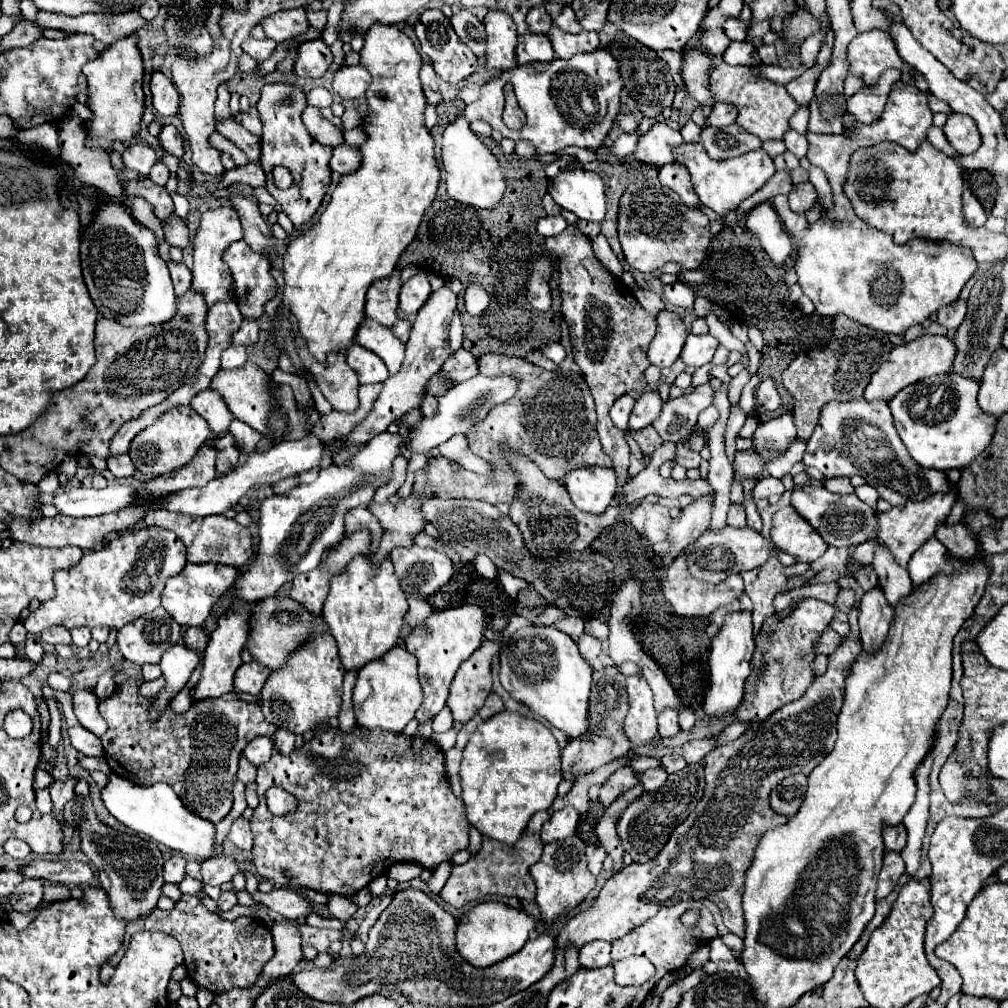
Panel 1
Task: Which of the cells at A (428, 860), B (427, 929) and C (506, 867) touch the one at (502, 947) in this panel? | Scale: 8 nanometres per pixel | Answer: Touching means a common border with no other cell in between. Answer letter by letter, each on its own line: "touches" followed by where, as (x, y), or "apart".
A: apart
B: touches (491, 964)
C: touches (472, 903)

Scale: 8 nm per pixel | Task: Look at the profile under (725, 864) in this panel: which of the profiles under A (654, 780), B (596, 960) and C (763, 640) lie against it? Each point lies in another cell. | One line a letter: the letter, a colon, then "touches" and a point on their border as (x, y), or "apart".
A: apart
B: touches (597, 939)
C: touches (784, 704)

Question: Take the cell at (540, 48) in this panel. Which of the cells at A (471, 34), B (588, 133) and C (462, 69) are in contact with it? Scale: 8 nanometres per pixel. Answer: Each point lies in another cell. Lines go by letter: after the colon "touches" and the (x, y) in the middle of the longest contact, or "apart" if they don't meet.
A: apart
B: touches (536, 62)
C: apart

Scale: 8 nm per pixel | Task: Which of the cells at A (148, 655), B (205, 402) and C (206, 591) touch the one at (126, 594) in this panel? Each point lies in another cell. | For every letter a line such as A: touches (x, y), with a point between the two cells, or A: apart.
A: touches (138, 617)
B: apart
C: touches (166, 581)

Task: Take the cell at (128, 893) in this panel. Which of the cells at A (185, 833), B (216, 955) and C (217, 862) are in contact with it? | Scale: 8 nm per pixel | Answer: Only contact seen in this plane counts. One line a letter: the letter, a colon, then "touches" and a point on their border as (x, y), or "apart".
A: touches (149, 839)
B: touches (141, 917)
C: apart

